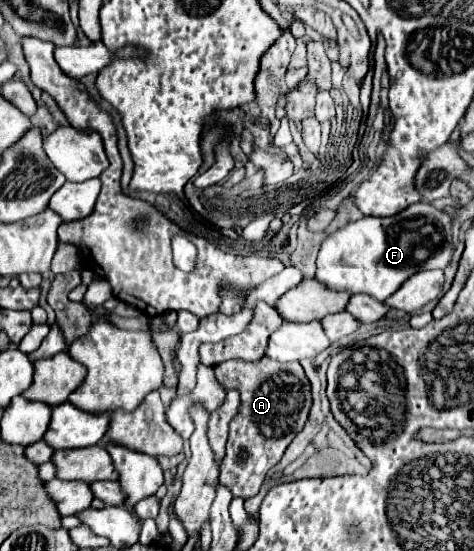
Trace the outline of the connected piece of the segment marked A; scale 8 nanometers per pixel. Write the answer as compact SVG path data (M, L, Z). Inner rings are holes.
M263 356L257 362L225 360L225 362L215 366L215 376L225 390L239 390L241 392L241 410L233 418L233 422L229 424L227 454L221 462L221 484L225 484L233 492L233 496L251 498L259 492L269 468L273 468L281 460L285 448L303 430L303 426L309 418L311 404L313 404L311 384L309 384L309 380L307 380L299 362L285 362L283 364L283 362L277 362L277 360L269 360L269 356ZM241 452L247 452L247 458L241 458Z

